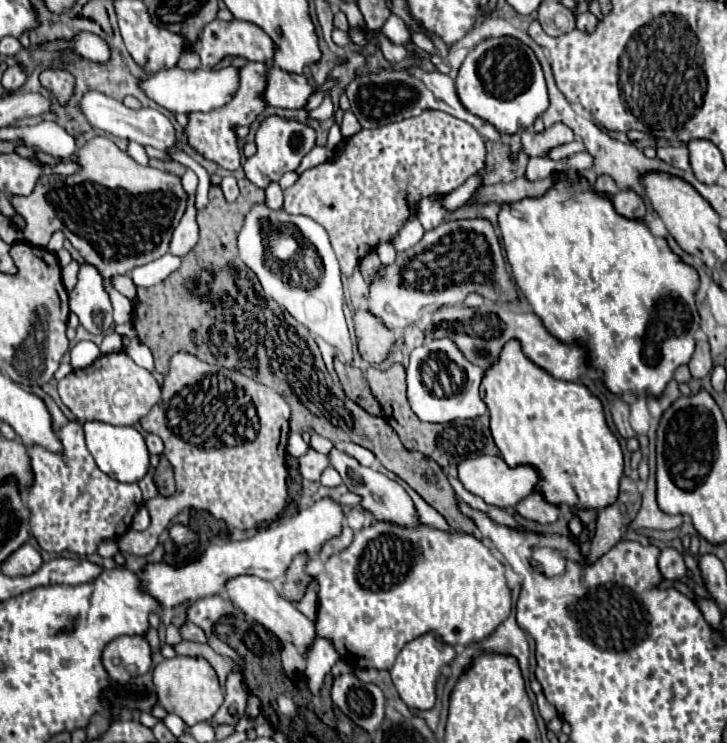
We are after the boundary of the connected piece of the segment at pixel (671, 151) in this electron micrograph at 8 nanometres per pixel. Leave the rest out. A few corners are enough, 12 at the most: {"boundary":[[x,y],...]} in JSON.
{"boundary":[[686,145],[662,147],[658,157],[676,169],[690,167]]}

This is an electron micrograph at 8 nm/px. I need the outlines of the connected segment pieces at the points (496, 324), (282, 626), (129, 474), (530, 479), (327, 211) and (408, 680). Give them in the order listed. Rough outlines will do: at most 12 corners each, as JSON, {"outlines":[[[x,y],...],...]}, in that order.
{"outlines":[[[494,301],[440,307],[438,339],[450,337],[482,369],[518,339],[556,379],[576,381],[584,349],[564,345],[530,311]],[[242,575],[226,595],[278,639],[308,657],[314,621],[272,583]],[[84,423],[86,447],[106,475],[138,483],[150,469],[134,427]],[[480,455],[458,465],[488,505],[514,507],[534,491],[534,467]],[[424,111],[344,139],[284,191],[342,275],[424,195],[482,171],[484,137]],[[432,633],[406,643],[390,669],[400,699],[436,705],[440,669],[454,647]]]}

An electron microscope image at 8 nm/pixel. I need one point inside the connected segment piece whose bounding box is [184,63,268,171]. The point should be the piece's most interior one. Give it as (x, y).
(213, 134)

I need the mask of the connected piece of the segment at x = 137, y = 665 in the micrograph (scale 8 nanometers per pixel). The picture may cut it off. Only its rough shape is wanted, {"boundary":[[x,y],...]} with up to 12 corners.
{"boundary":[[118,637],[102,653],[116,683],[144,675],[150,647],[144,637]]}

